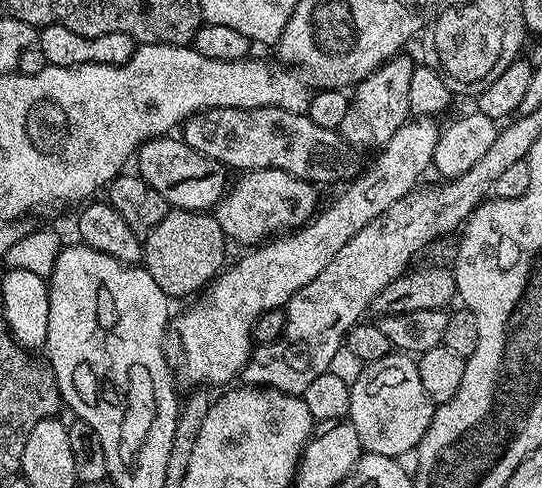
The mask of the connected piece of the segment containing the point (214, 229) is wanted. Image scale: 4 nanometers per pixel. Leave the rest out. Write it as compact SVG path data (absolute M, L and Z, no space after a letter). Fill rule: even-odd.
M170 208L168 215L143 238L143 268L171 299L192 298L222 272L225 261L225 232L212 212Z

